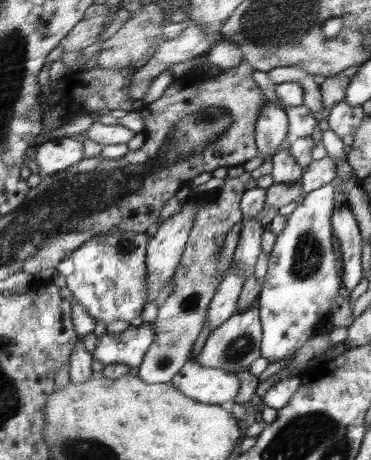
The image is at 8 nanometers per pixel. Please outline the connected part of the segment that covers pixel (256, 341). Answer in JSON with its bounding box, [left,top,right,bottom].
[197,302,262,373]

